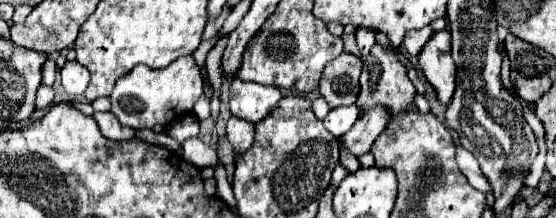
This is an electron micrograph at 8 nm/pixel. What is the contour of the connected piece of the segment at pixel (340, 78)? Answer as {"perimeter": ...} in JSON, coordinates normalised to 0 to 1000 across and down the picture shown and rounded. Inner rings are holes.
{"perimeter":[[[615,239],[604,275],[586,294],[576,367],[576,431],[594,477],[594,495],[629,486],[640,468],[647,422],[647,330],[651,275],[629,239]]]}

